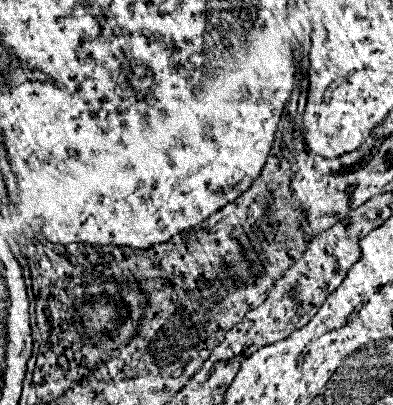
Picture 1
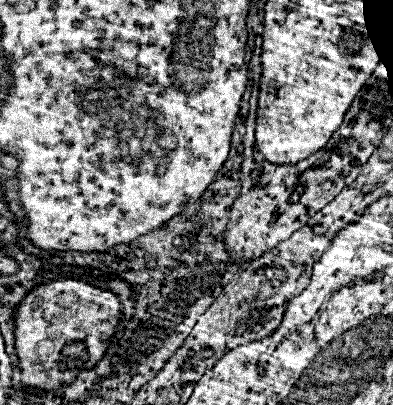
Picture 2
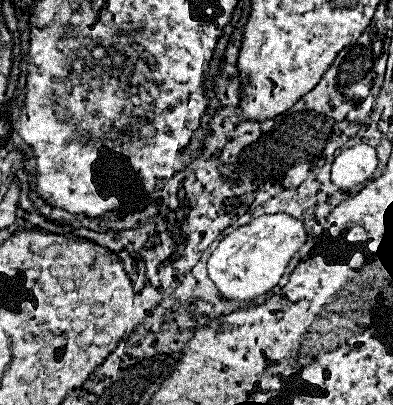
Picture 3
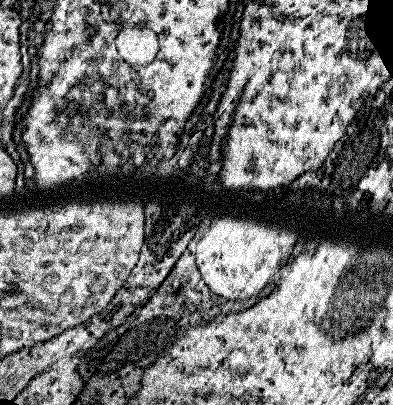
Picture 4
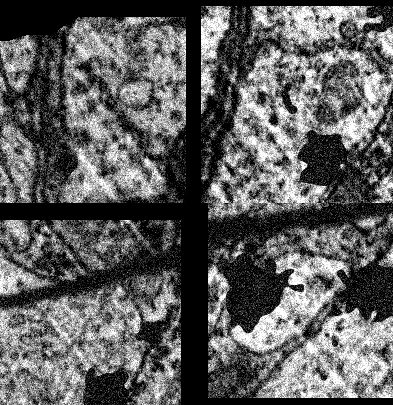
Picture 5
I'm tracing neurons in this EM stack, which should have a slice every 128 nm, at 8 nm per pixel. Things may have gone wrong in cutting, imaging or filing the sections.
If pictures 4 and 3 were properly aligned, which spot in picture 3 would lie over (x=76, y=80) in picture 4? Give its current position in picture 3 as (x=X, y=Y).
(x=76, y=68)

